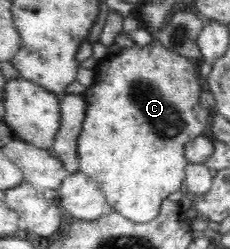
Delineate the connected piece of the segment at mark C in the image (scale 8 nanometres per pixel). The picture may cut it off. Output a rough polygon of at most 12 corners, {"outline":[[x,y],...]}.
{"outline":[[156,37],[96,65],[79,171],[135,222],[182,191],[198,63]]}

